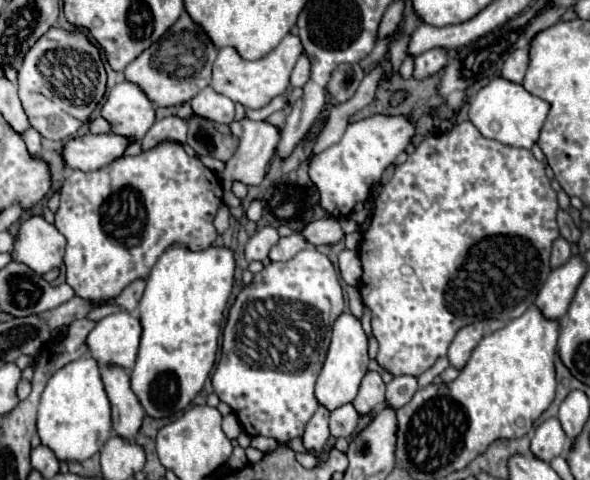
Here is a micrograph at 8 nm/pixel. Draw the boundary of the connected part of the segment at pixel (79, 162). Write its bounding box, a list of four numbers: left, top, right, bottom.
[63,133,133,171]

